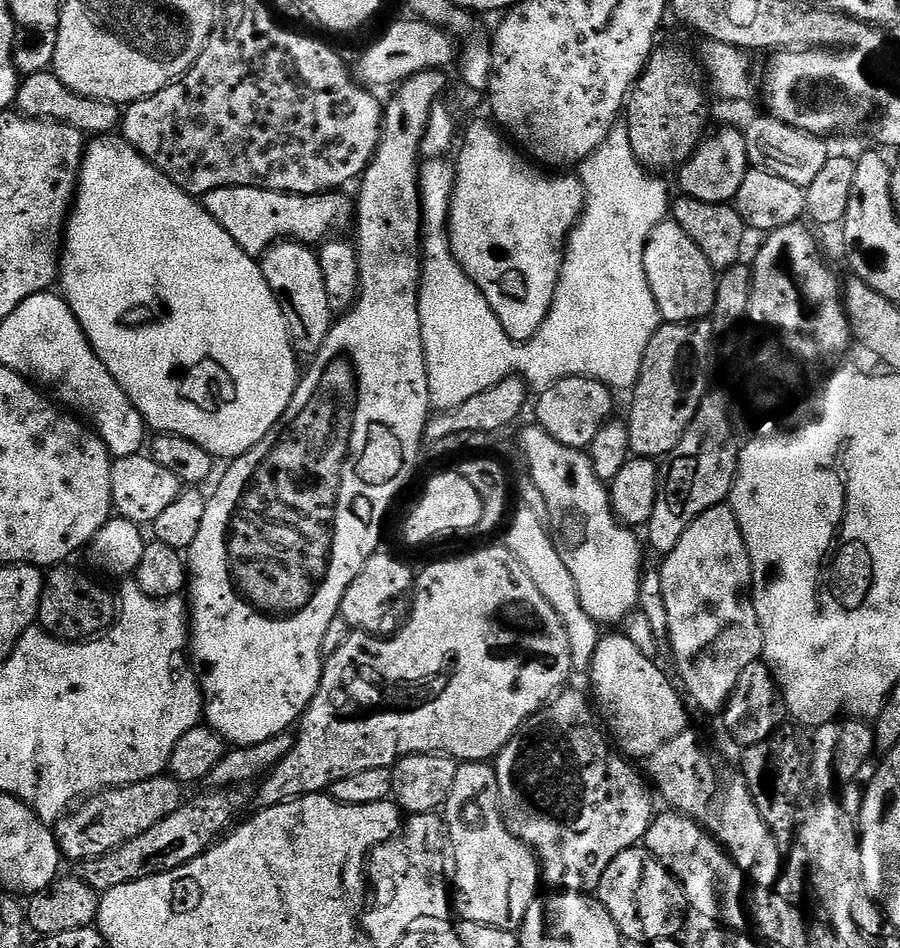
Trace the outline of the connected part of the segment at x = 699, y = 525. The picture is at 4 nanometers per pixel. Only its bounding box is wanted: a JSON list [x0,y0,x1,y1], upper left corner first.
[658,503,764,714]

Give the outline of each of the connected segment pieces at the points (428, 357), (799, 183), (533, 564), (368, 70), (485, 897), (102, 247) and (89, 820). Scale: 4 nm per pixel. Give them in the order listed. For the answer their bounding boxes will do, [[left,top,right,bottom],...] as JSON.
[[416,122,669,410],[743,114,830,190],[504,508,602,673],[359,19,458,89],[450,762,542,930],[58,135,298,462],[54,774,185,862]]

